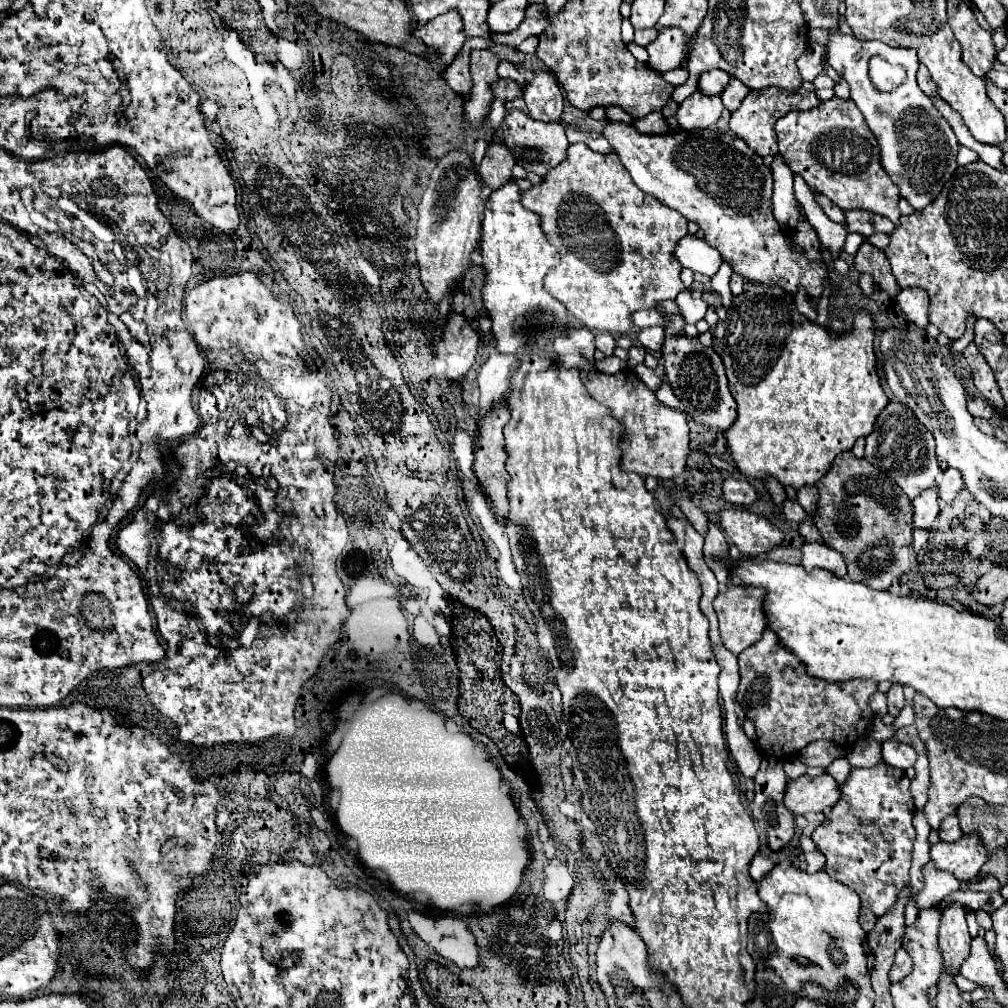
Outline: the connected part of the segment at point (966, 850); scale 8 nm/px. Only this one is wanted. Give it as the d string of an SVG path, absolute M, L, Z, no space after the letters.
M962 837L956 843L938 841L930 845L930 861L936 869L952 873L958 881L972 881L988 861L988 851L976 837Z

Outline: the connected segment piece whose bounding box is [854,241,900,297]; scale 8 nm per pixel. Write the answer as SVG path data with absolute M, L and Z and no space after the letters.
M864 241L856 253L856 269L858 273L870 273L876 281L876 285L886 291L890 297L896 297L900 291L900 285L896 283L892 271L890 271L890 263L884 255L884 251L872 247L868 241Z

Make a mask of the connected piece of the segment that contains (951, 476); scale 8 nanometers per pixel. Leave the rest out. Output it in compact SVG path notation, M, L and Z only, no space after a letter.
M952 467L946 469L944 475L942 475L942 481L940 481L940 485L938 485L942 503L950 503L950 501L958 495L958 491L960 491L962 487L964 487L964 481L962 481L958 469L952 469Z

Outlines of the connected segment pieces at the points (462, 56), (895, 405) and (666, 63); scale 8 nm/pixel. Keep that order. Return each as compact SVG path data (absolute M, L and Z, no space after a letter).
M472 37L468 39L460 53L454 57L452 65L448 65L448 69L442 73L444 81L448 83L450 89L454 89L458 95L468 95L470 87L472 87L472 79L470 79L470 69L468 69L468 59L470 59L470 51L472 49L480 49L480 47L488 47L488 41Z
M890 399L890 403L882 409L880 417L876 419L874 431L866 437L864 457L880 471L894 471L894 481L910 499L918 497L926 489L936 487L940 465L934 453L934 435L900 401Z
M664 29L646 49L648 49L648 65L658 73L666 73L674 67L680 67L686 61L686 51L682 49L686 37L682 29Z

